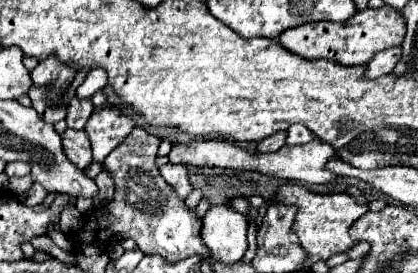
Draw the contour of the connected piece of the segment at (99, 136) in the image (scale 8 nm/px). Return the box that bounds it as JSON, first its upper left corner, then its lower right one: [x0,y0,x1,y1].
[86,107,134,163]

